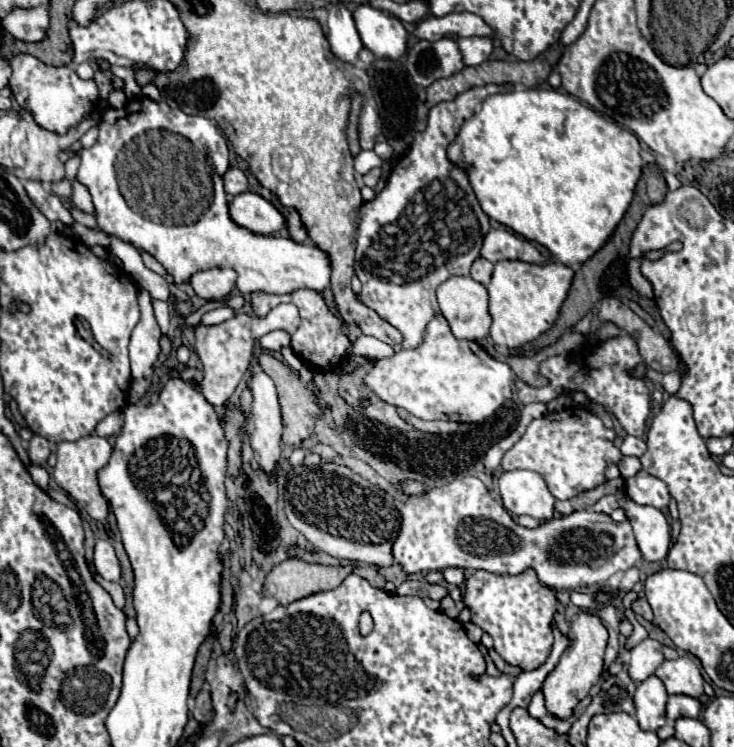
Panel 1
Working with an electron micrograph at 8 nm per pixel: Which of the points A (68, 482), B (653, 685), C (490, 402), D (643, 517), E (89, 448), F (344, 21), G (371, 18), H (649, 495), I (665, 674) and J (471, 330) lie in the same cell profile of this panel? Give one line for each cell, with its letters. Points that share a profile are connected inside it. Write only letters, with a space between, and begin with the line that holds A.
A E
B
C
D
F
G
H
I
J

